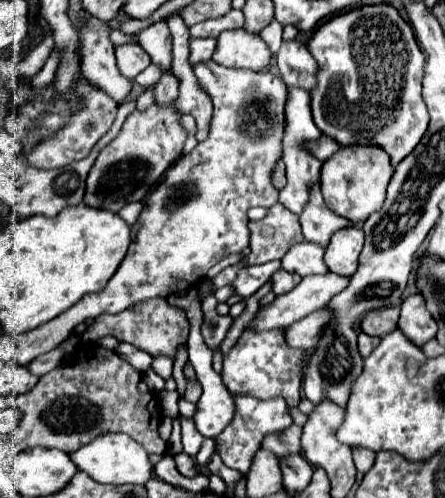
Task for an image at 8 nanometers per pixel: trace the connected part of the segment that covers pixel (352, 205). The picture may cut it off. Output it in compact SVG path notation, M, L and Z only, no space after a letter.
M341 146L329 160L323 162L321 168L321 194L329 210L337 212L337 216L345 216L349 222L359 224L369 218L377 208L381 208L385 200L387 184L393 176L393 168L389 156L379 146Z

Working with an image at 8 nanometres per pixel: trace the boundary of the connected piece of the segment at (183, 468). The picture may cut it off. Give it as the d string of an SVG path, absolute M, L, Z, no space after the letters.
M177 454L177 456L175 456L175 462L177 462L177 470L179 470L183 476L195 476L195 474L197 474L195 460L193 460L191 456Z

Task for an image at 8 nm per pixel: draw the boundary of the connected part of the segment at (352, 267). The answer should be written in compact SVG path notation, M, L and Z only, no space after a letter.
M359 226L341 228L335 232L325 248L325 264L331 272L351 276L357 270L357 258L363 248L363 232Z

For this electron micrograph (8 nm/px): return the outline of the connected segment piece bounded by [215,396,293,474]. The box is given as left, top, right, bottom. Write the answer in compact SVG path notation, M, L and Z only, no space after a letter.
M235 396L235 404L237 404L237 412L233 422L215 438L215 450L221 456L223 464L247 474L253 462L255 452L261 448L263 438L267 434L279 434L285 428L289 428L293 424L291 416L289 416L289 408L285 404L285 400L281 398L273 398L273 400L255 400L251 396Z

